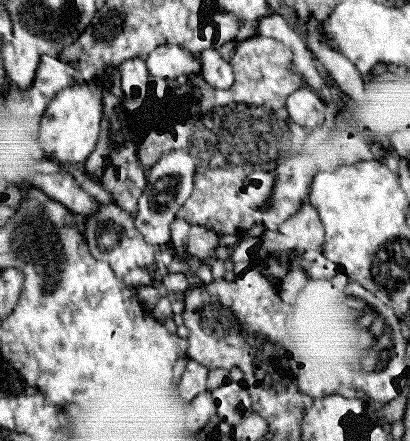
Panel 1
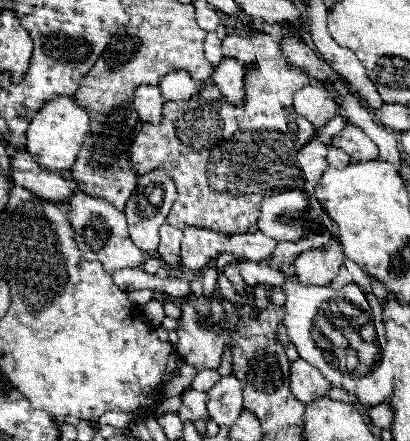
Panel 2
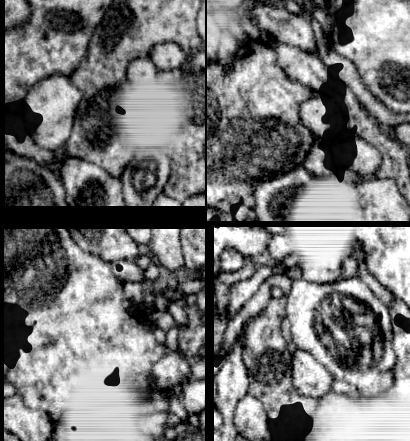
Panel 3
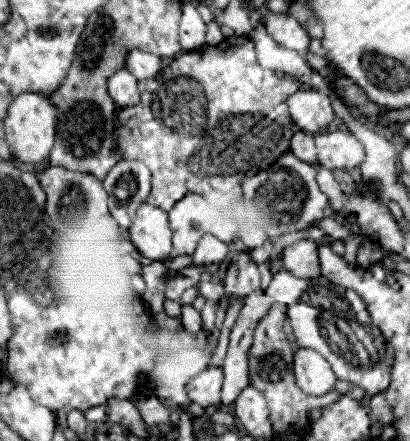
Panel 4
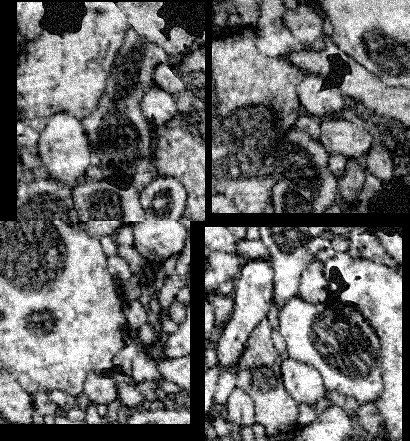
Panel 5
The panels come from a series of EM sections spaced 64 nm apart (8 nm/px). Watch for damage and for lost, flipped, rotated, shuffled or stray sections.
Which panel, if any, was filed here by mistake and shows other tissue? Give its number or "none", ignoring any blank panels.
none

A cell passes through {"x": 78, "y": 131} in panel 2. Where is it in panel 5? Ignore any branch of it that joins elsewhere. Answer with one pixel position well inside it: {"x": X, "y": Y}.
{"x": 65, "y": 150}

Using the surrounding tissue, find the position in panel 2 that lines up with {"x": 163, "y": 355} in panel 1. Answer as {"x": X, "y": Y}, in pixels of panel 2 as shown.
{"x": 154, "y": 358}

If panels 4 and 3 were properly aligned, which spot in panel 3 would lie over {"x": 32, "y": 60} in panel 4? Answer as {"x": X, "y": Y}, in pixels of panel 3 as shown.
{"x": 47, "y": 50}

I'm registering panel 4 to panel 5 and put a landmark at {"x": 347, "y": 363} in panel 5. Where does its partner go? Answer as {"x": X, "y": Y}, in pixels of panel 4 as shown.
{"x": 356, "y": 354}

